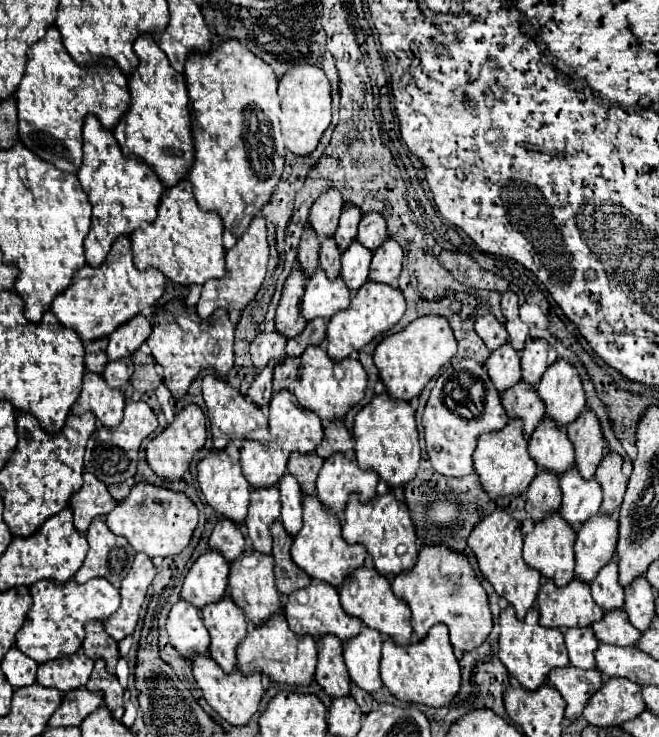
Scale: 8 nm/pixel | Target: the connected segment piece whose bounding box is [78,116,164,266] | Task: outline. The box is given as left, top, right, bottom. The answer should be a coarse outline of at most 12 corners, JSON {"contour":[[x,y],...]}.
{"contour":[[86,116],[78,178],[92,204],[86,262],[156,218],[152,166]]}

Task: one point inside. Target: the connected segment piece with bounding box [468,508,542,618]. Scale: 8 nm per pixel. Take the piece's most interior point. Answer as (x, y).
(497, 540)

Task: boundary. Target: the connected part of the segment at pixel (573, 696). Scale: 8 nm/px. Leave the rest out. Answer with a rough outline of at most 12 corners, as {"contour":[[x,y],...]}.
{"contour":[[554,668],[548,682],[566,700],[566,718],[582,714],[602,686],[598,668]]}

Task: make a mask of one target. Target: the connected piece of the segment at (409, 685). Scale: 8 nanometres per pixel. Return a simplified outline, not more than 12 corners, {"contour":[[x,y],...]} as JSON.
{"contour":[[446,626],[394,646],[380,674],[400,700],[446,706],[460,666]]}

